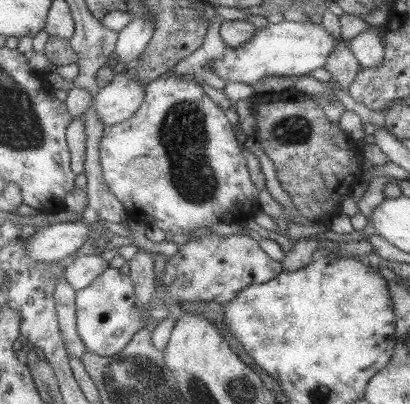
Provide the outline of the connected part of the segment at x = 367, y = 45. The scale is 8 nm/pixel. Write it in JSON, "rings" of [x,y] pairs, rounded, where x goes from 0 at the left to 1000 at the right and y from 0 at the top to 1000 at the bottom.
{"rings":[[[890,72],[871,82],[849,101],[861,139],[880,166],[920,166],[929,161],[937,136],[937,106],[924,97],[924,82],[915,72]]]}

